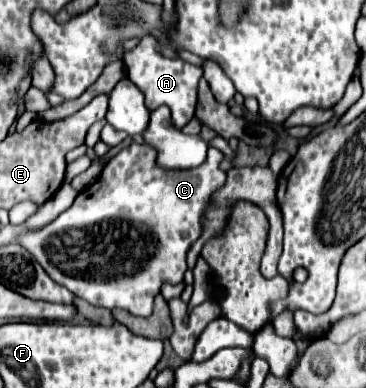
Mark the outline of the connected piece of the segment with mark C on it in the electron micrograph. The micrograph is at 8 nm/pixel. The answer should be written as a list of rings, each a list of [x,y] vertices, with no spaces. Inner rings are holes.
[[[132,144],[130,148],[122,150],[120,154],[116,154],[108,164],[106,168],[102,170],[102,174],[98,176],[98,182],[94,182],[92,186],[98,186],[98,190],[94,190],[90,196],[88,196],[88,188],[84,188],[78,198],[74,200],[74,204],[62,212],[54,222],[50,222],[48,226],[44,226],[42,230],[36,230],[36,232],[26,232],[18,238],[18,242],[40,262],[40,266],[50,274],[52,280],[56,280],[58,284],[62,284],[64,288],[68,288],[74,296],[86,300],[88,304],[92,306],[98,306],[98,308],[108,308],[108,310],[114,310],[114,308],[122,308],[122,310],[128,310],[130,314],[134,316],[140,316],[140,318],[148,318],[152,314],[152,308],[154,308],[154,298],[160,294],[162,290],[162,284],[180,284],[184,280],[184,272],[186,272],[186,254],[190,250],[190,246],[202,236],[202,226],[204,226],[204,216],[210,208],[210,202],[212,202],[212,196],[214,192],[218,192],[224,184],[226,184],[226,172],[220,168],[220,162],[224,160],[224,154],[216,148],[210,146],[208,150],[208,158],[202,166],[198,168],[192,168],[192,170],[164,170],[156,164],[156,158],[158,158],[158,152],[148,146],[148,144]]]

